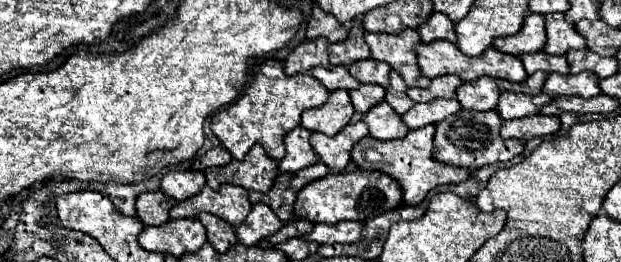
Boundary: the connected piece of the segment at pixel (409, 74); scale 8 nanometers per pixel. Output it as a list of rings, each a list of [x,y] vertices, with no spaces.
[[[402,30],[400,34],[370,34],[366,32],[366,42],[370,46],[372,58],[388,62],[406,82],[408,88],[428,88],[430,78],[426,78],[416,60],[416,44],[420,36],[416,30]]]

